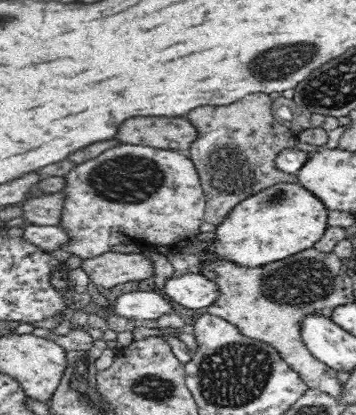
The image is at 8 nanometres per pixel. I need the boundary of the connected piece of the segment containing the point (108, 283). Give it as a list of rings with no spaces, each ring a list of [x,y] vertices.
[[[111,251],[90,259],[71,256],[64,262],[64,266],[69,271],[82,270],[90,282],[105,289],[153,276],[153,267],[143,257],[143,253],[122,254]]]

